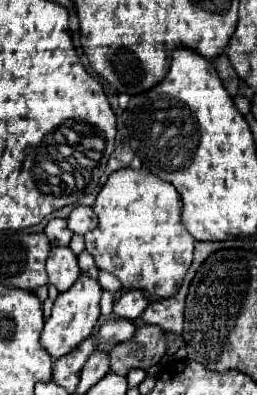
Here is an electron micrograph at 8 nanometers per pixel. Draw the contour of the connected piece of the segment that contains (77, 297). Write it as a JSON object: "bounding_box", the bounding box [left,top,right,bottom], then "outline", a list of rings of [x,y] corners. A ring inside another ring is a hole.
{"bounding_box":[42,272,102,358],"outline":[[[86,272],[78,276],[74,286],[66,292],[60,292],[54,300],[52,314],[46,320],[46,326],[42,330],[42,346],[48,350],[52,358],[60,358],[68,354],[72,348],[76,348],[84,338],[88,338],[96,326],[96,320],[100,316],[100,298],[102,298],[102,286],[98,280],[90,278]]]}

